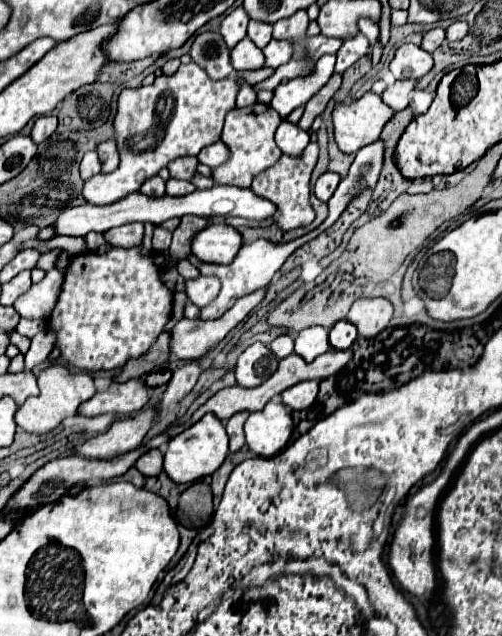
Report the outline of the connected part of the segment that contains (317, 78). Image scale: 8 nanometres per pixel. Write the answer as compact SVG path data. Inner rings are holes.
M323 55L317 61L317 69L313 75L309 75L305 79L293 79L293 81L281 83L275 89L275 97L273 97L271 105L277 109L277 113L283 119L287 119L287 115L293 109L297 109L299 105L305 105L311 99L311 95L329 81L329 77L335 71L335 59L337 59L335 55Z

